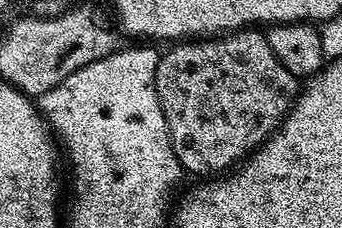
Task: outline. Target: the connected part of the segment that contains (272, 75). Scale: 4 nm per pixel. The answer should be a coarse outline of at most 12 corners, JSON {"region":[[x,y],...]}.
{"region":[[257,29],[157,61],[173,152],[216,177],[299,94]]}

